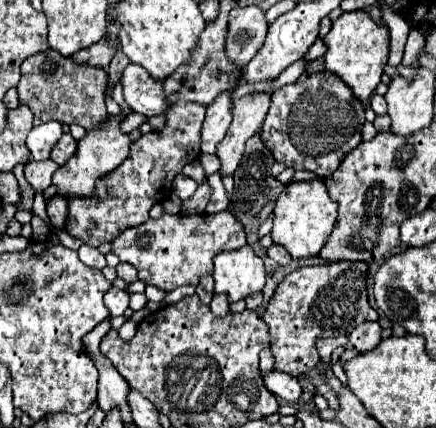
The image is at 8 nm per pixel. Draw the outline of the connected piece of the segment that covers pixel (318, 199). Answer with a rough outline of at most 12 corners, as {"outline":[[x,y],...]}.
{"outline":[[325,180],[285,186],[273,242],[317,256],[337,220]]}

